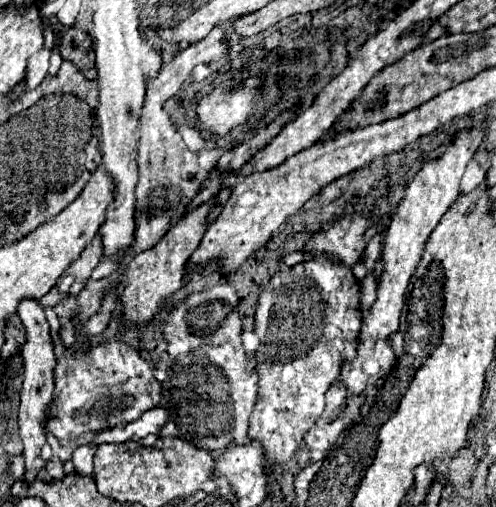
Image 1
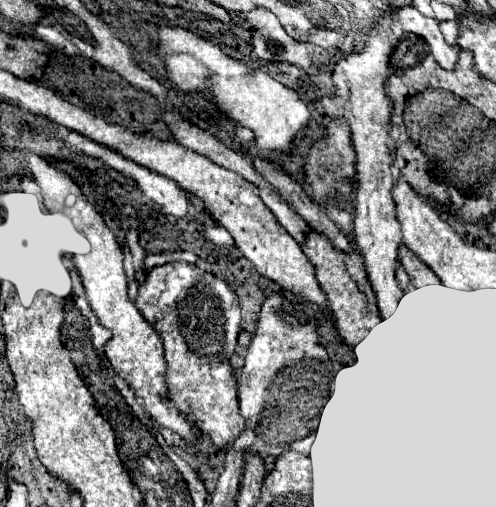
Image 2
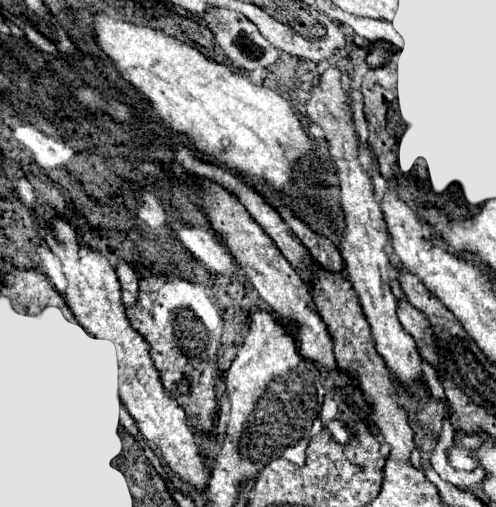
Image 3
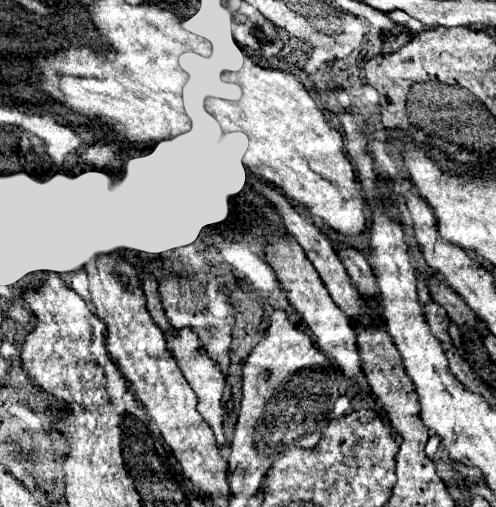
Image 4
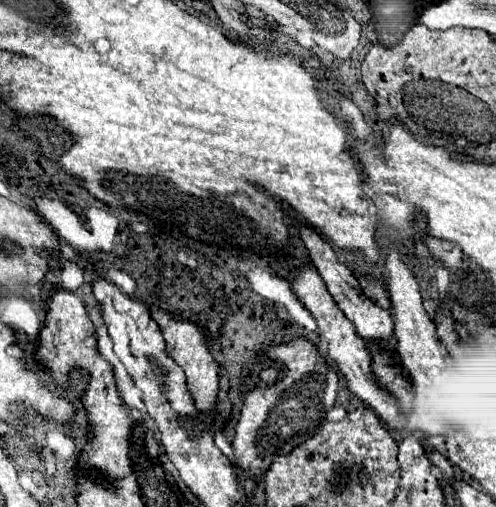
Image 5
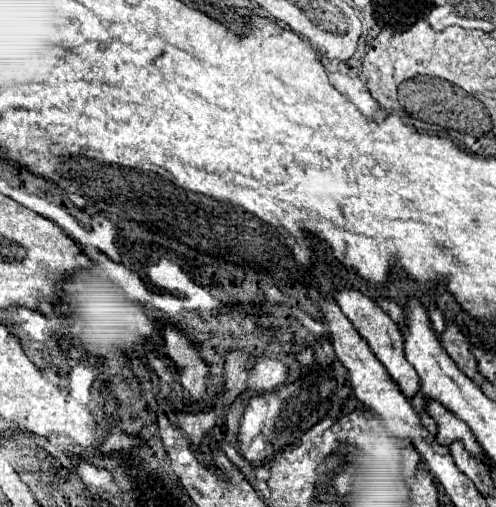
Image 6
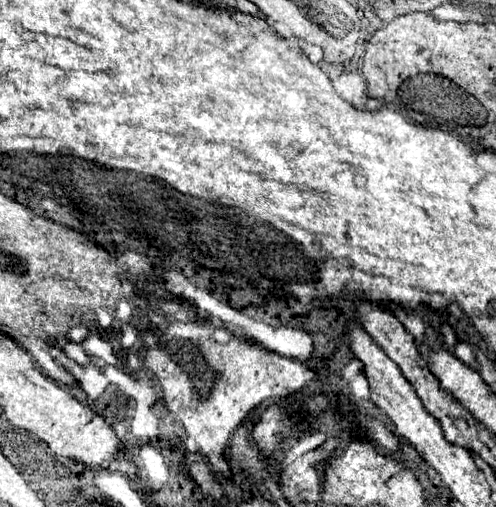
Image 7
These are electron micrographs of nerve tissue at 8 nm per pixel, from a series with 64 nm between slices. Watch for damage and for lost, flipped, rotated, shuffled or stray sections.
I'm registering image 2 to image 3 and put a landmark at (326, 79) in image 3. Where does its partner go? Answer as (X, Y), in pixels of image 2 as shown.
(344, 72)

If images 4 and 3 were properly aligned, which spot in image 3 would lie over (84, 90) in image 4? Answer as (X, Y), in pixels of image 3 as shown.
(66, 101)

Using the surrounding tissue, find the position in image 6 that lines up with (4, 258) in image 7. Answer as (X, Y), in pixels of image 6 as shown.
(0, 248)

